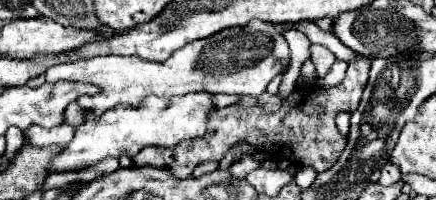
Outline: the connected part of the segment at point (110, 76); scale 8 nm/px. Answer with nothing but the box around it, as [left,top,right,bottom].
[45,20,291,114]

